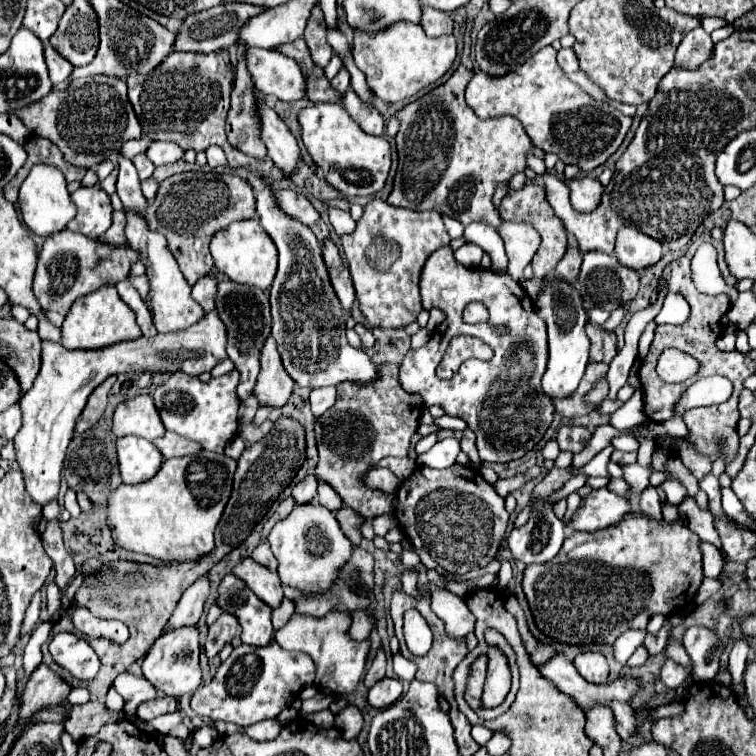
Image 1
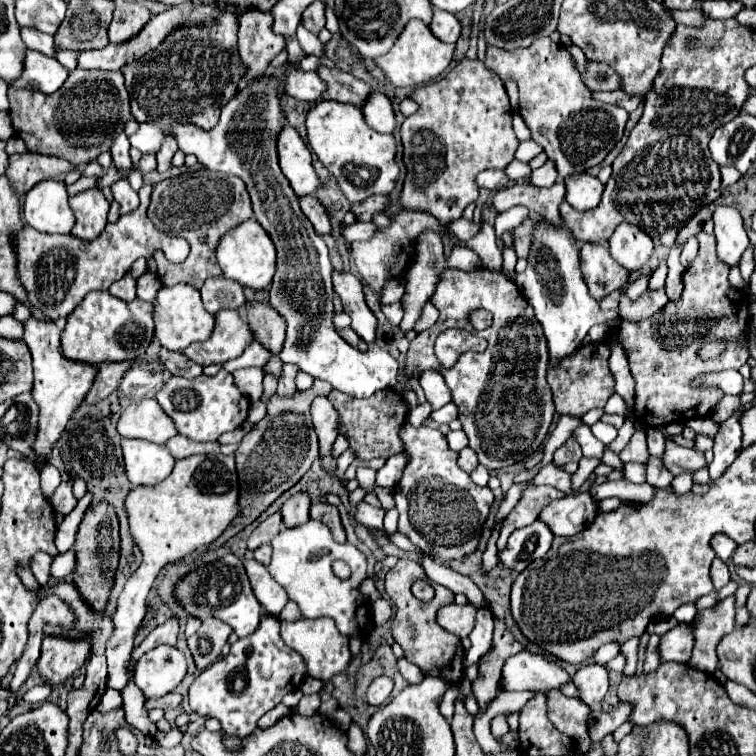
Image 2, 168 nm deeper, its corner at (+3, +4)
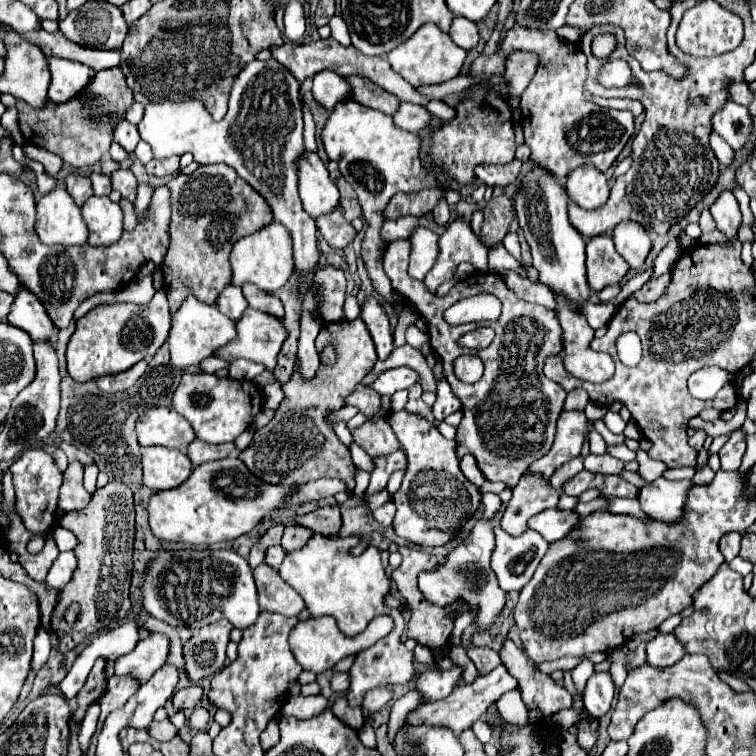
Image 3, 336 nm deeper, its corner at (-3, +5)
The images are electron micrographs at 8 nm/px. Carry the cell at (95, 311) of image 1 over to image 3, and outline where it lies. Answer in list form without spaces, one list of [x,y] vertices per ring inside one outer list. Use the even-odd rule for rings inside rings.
[[[157,291],[147,305],[111,303],[97,305],[87,311],[79,321],[73,337],[67,345],[67,369],[75,381],[89,381],[101,375],[121,373],[133,367],[141,359],[151,359],[155,351],[165,343],[171,329],[171,313],[167,295]]]

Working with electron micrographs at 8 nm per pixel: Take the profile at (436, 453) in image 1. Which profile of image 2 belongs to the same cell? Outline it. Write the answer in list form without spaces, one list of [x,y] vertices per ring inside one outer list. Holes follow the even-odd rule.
[[[463,430],[449,432],[445,438],[447,438],[447,442],[449,442],[449,448],[455,450],[455,452],[459,452],[459,450],[463,450],[463,448],[467,446],[467,436],[465,436]]]

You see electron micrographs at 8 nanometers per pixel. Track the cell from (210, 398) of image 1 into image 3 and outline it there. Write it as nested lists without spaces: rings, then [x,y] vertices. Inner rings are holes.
[[[185,371],[173,393],[171,407],[191,423],[197,439],[205,443],[227,443],[239,437],[253,423],[253,417],[259,413],[263,405],[261,395],[259,407],[255,405],[255,399],[257,387],[249,381],[237,381],[231,377],[217,377],[207,373],[195,375]]]

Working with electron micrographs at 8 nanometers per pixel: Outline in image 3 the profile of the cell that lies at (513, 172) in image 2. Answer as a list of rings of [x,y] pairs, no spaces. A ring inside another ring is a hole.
[[[519,25],[507,31],[501,41],[501,51],[505,59],[515,51],[539,57],[537,73],[521,97],[523,133],[525,143],[531,147],[529,161],[557,177],[567,177],[581,165],[593,165],[599,171],[607,171],[633,135],[633,115],[629,111],[583,101],[583,81],[587,77],[583,51],[559,39],[555,31],[537,31]]]

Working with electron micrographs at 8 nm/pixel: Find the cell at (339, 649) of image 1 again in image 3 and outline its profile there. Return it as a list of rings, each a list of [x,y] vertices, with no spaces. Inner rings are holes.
[[[387,615],[375,617],[371,621],[371,629],[365,629],[361,635],[355,637],[347,637],[343,633],[339,633],[339,627],[335,625],[333,617],[317,617],[317,619],[307,619],[307,621],[299,621],[291,633],[289,633],[289,645],[291,651],[297,659],[297,663],[305,669],[305,671],[313,671],[313,673],[323,673],[327,669],[333,669],[335,663],[347,655],[357,655],[359,651],[371,647],[375,641],[379,641],[381,637],[385,637],[389,631],[393,629],[393,623],[389,621]]]

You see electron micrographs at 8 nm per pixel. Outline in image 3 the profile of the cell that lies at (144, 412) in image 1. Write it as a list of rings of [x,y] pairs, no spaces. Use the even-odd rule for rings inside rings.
[[[153,407],[137,419],[137,439],[141,445],[163,445],[185,449],[195,433],[187,419],[175,413],[171,407]]]

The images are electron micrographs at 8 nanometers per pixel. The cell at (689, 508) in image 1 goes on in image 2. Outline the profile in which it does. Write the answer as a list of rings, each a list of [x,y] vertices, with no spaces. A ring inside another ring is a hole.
[[[717,534],[717,536],[713,536],[713,540],[711,540],[711,548],[715,550],[715,554],[725,562],[725,560],[729,560],[729,556],[733,554],[733,550],[737,548],[737,542],[733,542],[729,536],[725,536],[725,534]]]

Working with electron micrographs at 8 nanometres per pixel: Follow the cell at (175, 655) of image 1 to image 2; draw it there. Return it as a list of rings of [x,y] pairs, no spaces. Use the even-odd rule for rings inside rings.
[[[157,646],[135,666],[135,684],[145,698],[161,698],[173,692],[187,672],[185,654],[173,646]]]

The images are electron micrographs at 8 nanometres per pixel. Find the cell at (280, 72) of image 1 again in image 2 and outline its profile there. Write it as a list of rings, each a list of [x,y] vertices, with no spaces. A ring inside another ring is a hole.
[[[289,68],[285,80],[285,92],[295,100],[317,102],[323,92],[327,90],[325,82],[319,78],[317,72],[303,72],[299,68]]]

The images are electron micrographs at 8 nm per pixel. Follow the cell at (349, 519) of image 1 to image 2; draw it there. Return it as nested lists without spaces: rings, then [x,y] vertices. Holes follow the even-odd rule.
[[[315,502],[311,504],[309,508],[309,518],[311,520],[319,520],[319,522],[325,522],[325,526],[329,526],[333,538],[337,542],[345,542],[345,530],[341,526],[341,520],[339,520],[339,512],[335,506],[327,504],[327,502]]]

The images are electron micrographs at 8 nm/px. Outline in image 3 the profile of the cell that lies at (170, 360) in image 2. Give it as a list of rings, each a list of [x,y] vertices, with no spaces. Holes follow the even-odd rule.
[[[207,357],[207,359],[203,359],[199,363],[199,369],[205,371],[205,373],[215,373],[215,371],[219,371],[223,367],[229,367],[229,363],[223,361],[223,359],[217,359],[217,357]]]

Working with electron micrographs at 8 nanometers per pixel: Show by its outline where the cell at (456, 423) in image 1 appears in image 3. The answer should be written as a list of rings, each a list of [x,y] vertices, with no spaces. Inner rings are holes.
[[[439,381],[437,385],[437,401],[433,405],[433,415],[437,421],[443,421],[447,415],[461,409],[461,401],[451,393],[451,387],[447,381]]]

